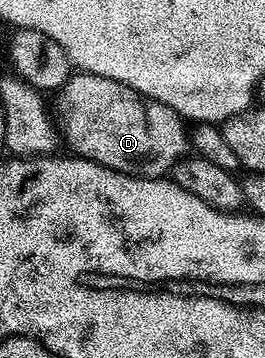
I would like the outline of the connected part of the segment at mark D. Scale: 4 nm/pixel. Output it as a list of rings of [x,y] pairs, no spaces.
[[[77,71],[70,76],[69,82],[61,88],[56,97],[57,105],[61,108],[59,121],[64,136],[66,133],[73,144],[72,152],[111,171],[147,179],[168,178],[190,152],[187,131],[185,135],[187,125],[179,114],[171,112],[165,105],[156,106],[159,120],[165,121],[169,117],[169,133],[173,136],[173,141],[156,141],[153,138],[153,129],[149,126],[150,106],[146,98],[115,79]]]

